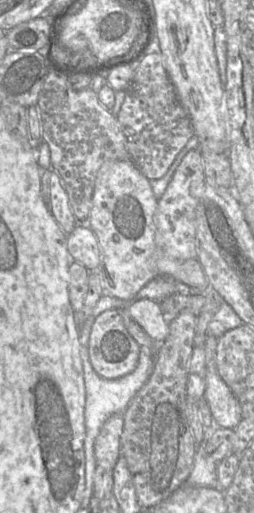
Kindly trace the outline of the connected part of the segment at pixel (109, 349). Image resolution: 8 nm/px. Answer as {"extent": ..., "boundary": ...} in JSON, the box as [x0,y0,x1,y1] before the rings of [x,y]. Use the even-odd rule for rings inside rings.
{"extent":[89,309,140,379],"boundary":[[[109,309],[99,314],[92,325],[89,342],[89,362],[93,370],[104,379],[118,379],[131,373],[137,366],[140,345],[127,331],[118,309]]]}

